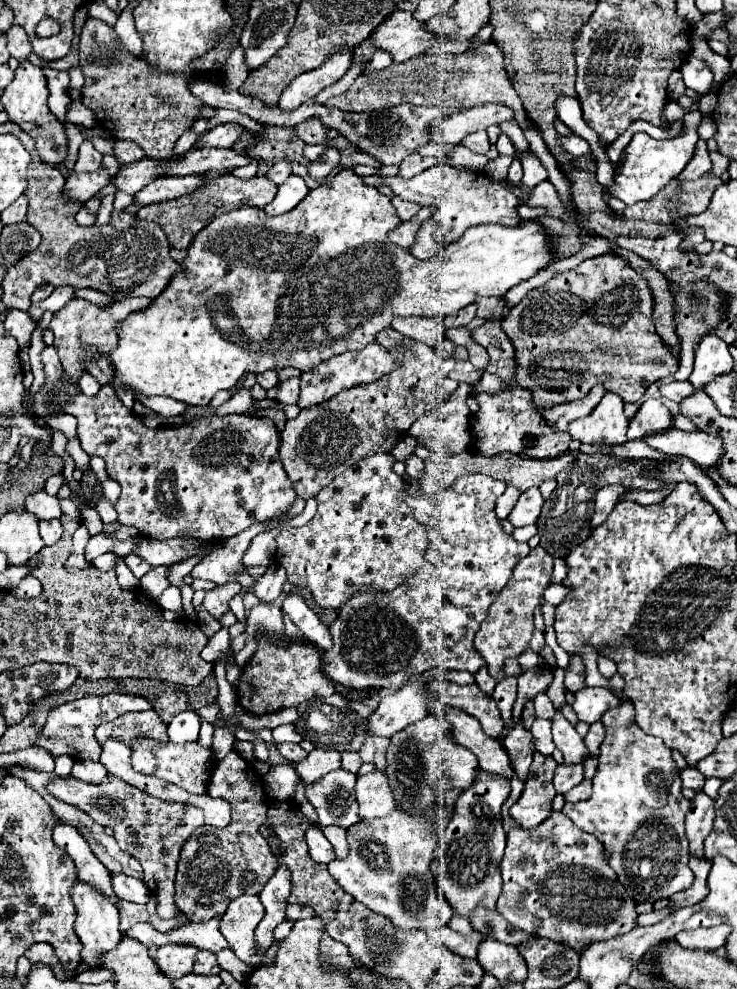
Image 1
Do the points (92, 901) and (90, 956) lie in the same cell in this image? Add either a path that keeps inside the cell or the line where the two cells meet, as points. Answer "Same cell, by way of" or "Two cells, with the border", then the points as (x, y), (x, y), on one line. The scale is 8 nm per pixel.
Same cell, by way of (86, 929)

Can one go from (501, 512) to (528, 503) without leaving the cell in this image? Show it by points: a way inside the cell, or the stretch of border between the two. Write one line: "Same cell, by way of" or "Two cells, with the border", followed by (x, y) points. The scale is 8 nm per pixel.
Two cells, with the border (508, 520), (508, 515), (510, 515), (512, 509), (514, 509), (514, 505), (518, 502), (521, 492)

